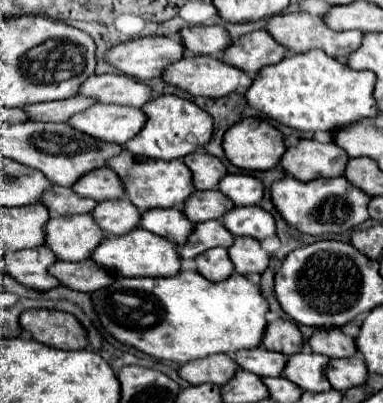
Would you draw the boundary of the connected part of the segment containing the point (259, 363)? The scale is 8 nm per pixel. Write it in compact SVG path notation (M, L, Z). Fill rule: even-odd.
M255 347L255 349L247 349L247 351L237 351L233 355L233 359L239 363L241 369L257 373L261 377L279 377L283 373L285 355L279 355L275 351L267 351L265 347ZM261 369L269 369L269 371L261 371ZM277 369L277 371L271 371Z

